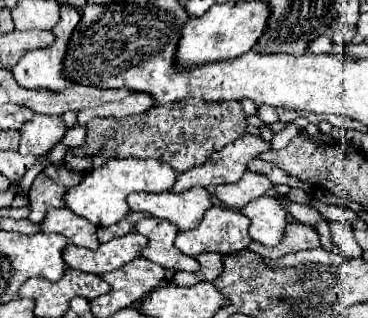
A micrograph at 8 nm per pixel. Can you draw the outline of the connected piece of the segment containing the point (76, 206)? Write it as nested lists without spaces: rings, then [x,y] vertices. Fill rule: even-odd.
[[[108,159],[104,167],[86,173],[76,187],[70,187],[64,195],[64,203],[70,211],[88,219],[96,227],[108,227],[120,221],[130,211],[126,203],[126,197],[130,193],[170,191],[174,181],[176,181],[176,173],[168,167],[168,163],[162,163],[158,159]]]

